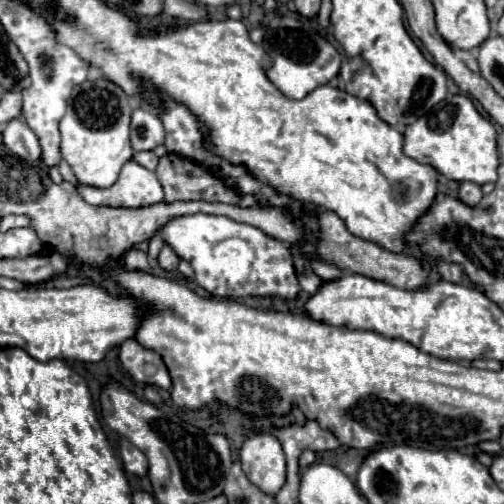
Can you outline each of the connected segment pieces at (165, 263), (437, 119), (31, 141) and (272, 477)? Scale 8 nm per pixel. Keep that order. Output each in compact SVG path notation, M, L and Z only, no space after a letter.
M165 245L159 253L159 265L165 269L165 271L175 271L177 265L179 265L179 257L173 253L173 249L169 249L169 245Z
M467 95L447 97L437 105L437 113L425 115L407 125L403 153L421 163L433 165L441 175L453 181L471 181L477 185L497 181L497 133L495 127L477 113Z
M21 117L11 119L3 127L3 145L7 149L11 149L15 155L19 155L27 163L33 163L33 161L37 161L41 157L39 139L29 129L29 125L25 125L25 121Z
M259 433L245 439L239 459L245 475L267 495L277 495L285 483L285 453L271 433Z

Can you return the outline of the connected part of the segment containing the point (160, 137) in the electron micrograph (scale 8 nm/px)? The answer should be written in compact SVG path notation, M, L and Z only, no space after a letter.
M135 109L131 117L131 145L133 151L153 151L165 143L165 131L159 117L143 109Z

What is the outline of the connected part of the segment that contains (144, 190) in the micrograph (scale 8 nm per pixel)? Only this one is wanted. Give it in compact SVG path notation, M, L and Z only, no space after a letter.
M135 159L127 161L119 173L119 179L107 187L87 187L77 181L71 167L61 161L59 171L63 179L75 185L77 193L91 205L107 205L107 207L145 207L163 201L163 189L157 181L155 173L139 165Z

